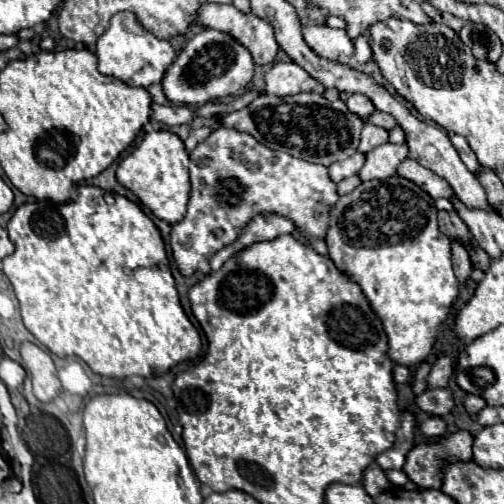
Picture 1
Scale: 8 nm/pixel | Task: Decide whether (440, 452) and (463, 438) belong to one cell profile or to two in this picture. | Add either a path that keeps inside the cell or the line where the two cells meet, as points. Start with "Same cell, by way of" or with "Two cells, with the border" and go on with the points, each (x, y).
Same cell, by way of (451, 445)

